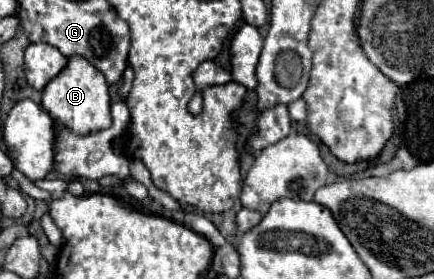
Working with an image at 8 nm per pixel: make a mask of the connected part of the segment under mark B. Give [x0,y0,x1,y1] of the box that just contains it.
[42,57,112,135]

